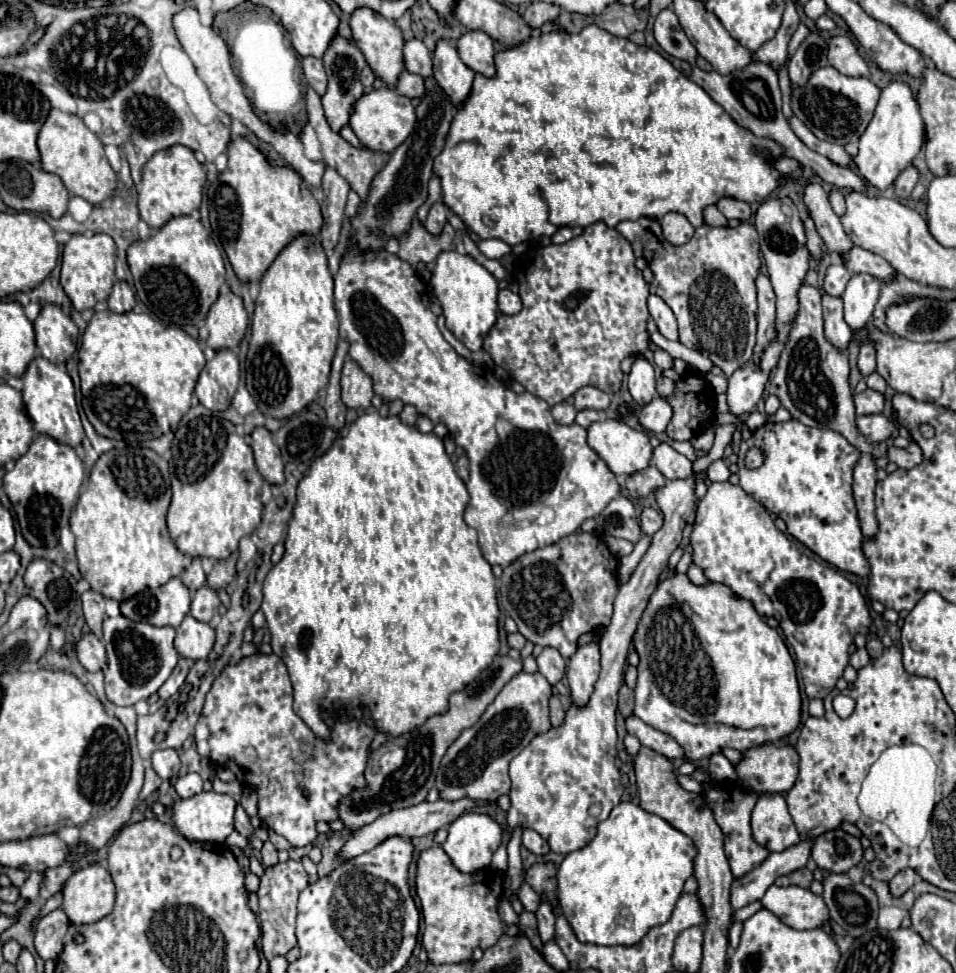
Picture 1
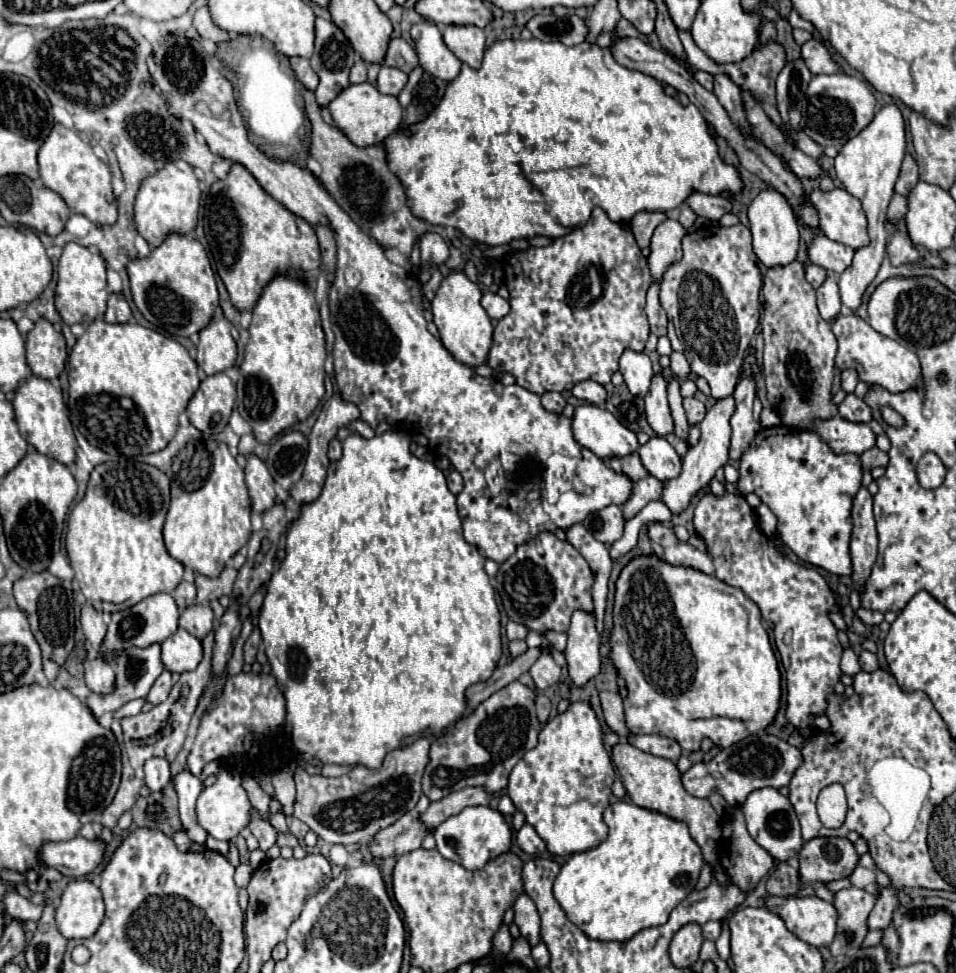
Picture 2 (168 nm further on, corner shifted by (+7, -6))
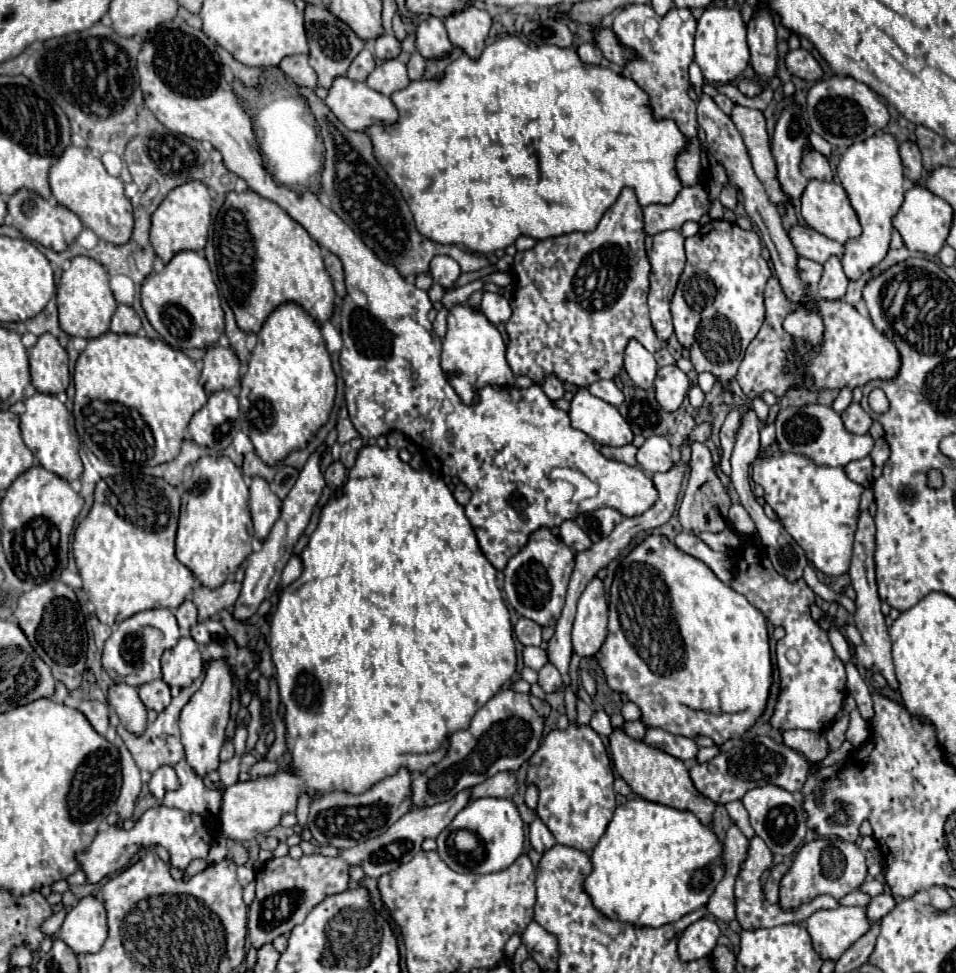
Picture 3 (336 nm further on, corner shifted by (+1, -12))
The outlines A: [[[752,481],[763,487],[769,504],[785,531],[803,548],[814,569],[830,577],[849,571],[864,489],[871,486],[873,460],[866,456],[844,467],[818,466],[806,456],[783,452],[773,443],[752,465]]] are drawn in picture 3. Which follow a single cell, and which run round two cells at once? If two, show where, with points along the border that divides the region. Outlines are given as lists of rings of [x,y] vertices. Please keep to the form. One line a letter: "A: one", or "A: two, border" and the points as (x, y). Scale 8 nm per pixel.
A: two, border (843, 467), (842, 470), (863, 489)

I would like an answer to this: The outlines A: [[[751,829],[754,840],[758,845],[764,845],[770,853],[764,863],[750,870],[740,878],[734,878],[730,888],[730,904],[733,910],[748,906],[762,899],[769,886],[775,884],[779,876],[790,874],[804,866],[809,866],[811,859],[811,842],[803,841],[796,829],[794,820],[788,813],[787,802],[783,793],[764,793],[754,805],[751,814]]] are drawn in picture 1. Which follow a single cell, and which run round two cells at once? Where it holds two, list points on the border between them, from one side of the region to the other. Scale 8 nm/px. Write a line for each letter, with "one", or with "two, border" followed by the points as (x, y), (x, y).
A: two, border (802, 840), (782, 851), (770, 852)

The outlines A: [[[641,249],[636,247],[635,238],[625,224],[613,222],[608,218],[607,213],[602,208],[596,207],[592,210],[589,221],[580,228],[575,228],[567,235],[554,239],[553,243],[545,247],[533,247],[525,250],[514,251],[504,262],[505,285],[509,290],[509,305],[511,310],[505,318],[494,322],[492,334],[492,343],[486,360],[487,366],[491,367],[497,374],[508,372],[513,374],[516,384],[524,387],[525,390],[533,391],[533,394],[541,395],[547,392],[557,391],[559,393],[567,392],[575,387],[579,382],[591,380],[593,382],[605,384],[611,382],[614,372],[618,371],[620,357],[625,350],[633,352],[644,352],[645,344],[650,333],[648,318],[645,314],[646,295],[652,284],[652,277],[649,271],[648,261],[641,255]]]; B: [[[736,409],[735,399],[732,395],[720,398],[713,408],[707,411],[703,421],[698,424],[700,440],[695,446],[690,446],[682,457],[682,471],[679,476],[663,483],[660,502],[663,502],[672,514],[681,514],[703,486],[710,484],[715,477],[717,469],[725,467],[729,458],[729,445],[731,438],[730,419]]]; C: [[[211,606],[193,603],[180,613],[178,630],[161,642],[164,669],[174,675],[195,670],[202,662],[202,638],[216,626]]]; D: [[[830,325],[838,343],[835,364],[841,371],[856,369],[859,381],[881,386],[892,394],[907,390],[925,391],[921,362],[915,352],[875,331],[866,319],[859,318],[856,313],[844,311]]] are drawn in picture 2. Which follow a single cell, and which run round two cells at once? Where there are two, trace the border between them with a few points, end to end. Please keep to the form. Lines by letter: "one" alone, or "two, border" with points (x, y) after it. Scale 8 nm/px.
A: one
B: one
C: two, border (178, 627), (186, 629), (201, 640)
D: one

